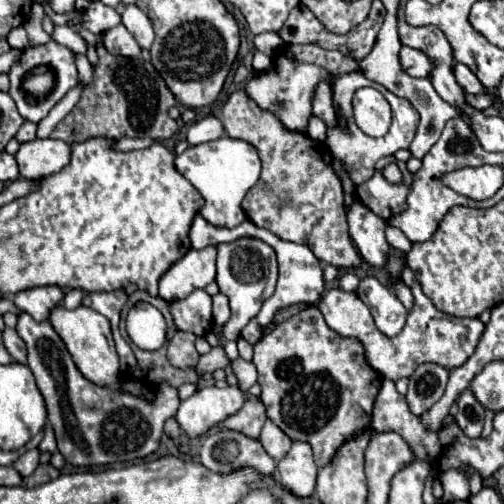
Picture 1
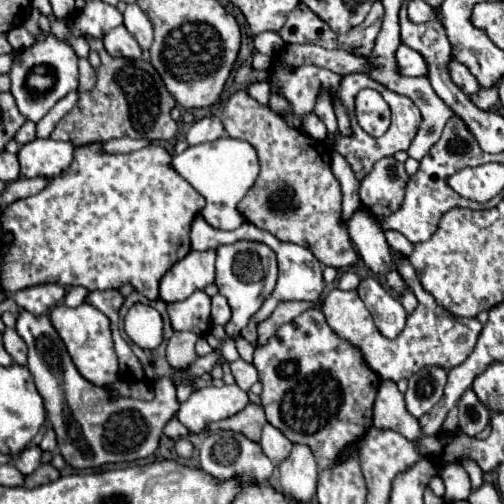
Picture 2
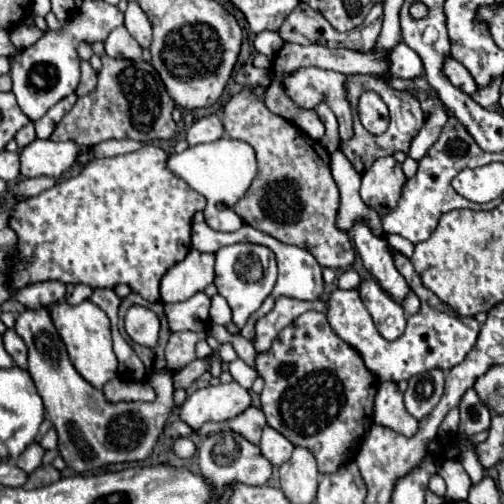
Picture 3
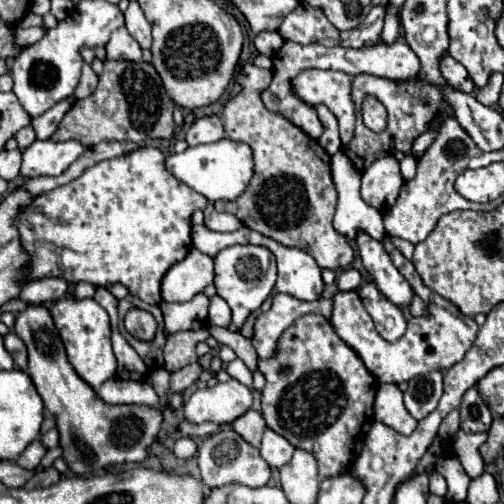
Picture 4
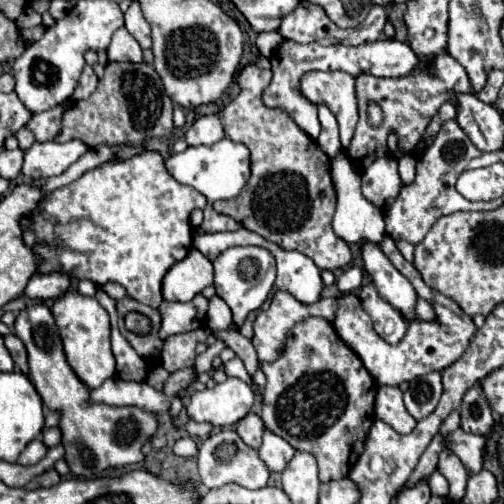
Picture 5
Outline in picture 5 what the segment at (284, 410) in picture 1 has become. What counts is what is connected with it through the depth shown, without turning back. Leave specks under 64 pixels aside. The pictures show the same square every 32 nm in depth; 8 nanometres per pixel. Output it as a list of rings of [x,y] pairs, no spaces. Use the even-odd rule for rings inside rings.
[[[308,316],[288,332],[280,356],[274,362],[262,362],[260,370],[268,380],[262,392],[264,426],[296,450],[316,456],[322,482],[344,478],[364,450],[378,388],[356,352],[336,336],[328,320]]]

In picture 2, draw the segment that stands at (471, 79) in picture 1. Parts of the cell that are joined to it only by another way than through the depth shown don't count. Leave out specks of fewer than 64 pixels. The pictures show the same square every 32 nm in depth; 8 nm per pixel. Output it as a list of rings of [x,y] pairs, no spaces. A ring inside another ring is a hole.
[[[452,60],[452,64],[448,66],[448,70],[452,72],[452,80],[454,80],[466,94],[476,94],[476,92],[480,90],[478,80],[472,76],[472,72],[470,72],[464,64]]]

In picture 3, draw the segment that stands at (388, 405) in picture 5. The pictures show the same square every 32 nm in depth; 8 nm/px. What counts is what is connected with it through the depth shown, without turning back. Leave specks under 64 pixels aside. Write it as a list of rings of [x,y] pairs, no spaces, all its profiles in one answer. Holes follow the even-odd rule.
[[[396,382],[380,384],[374,400],[374,422],[404,436],[414,436],[418,432],[418,420],[404,408],[404,398]]]

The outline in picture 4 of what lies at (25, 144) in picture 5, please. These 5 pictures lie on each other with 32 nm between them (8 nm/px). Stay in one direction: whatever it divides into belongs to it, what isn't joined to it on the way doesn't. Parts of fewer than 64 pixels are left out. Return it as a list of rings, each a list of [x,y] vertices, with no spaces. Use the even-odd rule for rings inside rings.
[[[24,126],[22,130],[16,132],[14,138],[18,140],[18,148],[24,150],[24,148],[28,148],[28,146],[36,140],[36,134],[34,134],[34,128],[32,128],[32,126]]]

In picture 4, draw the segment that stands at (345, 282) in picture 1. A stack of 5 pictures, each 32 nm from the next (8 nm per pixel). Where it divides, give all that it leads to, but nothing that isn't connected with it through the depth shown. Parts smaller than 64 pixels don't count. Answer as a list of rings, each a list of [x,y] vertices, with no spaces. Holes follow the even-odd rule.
[[[348,268],[348,270],[344,270],[340,276],[338,276],[338,280],[336,280],[336,284],[338,284],[338,288],[340,290],[356,290],[358,286],[360,286],[360,272],[358,270],[354,270],[354,268]]]

